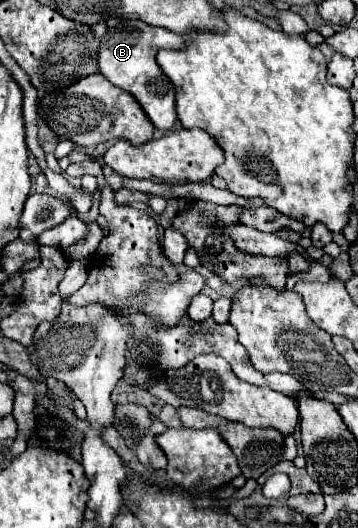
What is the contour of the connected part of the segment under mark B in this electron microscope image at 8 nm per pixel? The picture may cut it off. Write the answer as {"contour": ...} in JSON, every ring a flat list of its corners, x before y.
{"contour":[[123,20,121,24,109,28,101,38,99,56,97,56,99,72,111,84,129,92,141,104,153,126,159,130,169,130,175,124,177,110,175,110,175,88,171,86,171,80,163,74,163,70,155,62,155,54,161,48,173,50,181,46,181,42,183,36,157,26,149,26,141,20]]}

